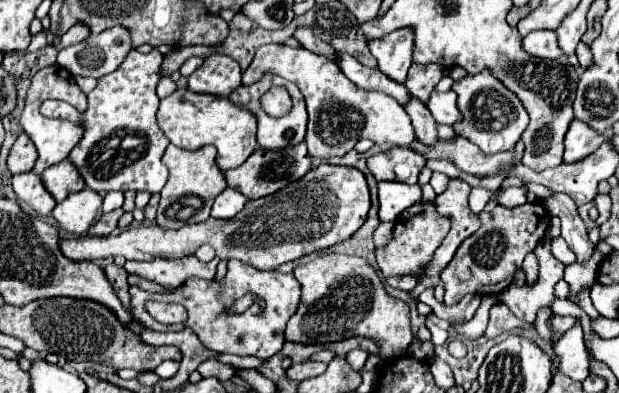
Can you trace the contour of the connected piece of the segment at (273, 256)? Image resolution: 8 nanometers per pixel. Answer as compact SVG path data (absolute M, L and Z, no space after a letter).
M320 164L312 168L304 178L288 184L286 188L250 200L242 212L232 220L208 218L200 224L182 226L182 230L166 230L160 226L126 228L118 236L110 238L78 238L62 240L62 254L70 260L96 260L106 256L124 256L126 260L150 260L150 258L182 258L194 254L202 244L214 246L220 260L238 258L258 270L274 270L284 262L298 260L316 250L334 246L362 226L370 210L370 192L366 178L360 170L348 166Z

